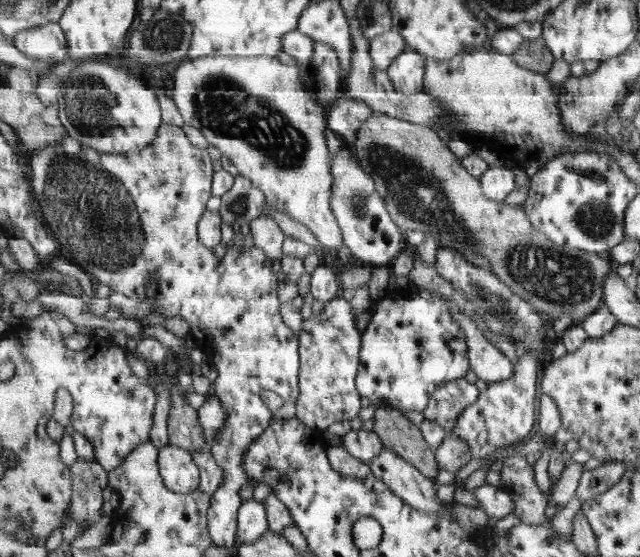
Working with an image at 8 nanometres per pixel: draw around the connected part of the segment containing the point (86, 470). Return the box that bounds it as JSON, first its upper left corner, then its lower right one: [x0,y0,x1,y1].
[69,459,109,529]

